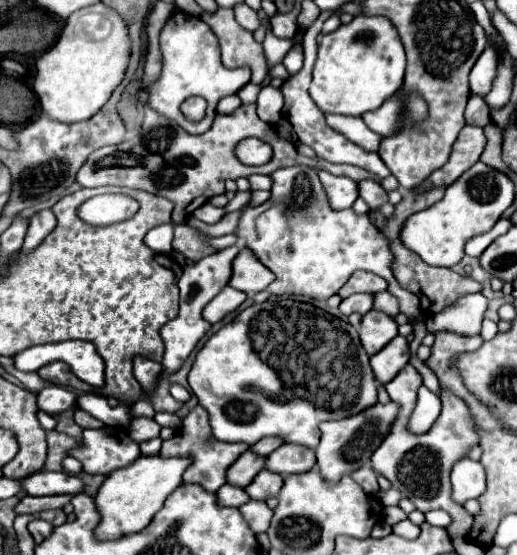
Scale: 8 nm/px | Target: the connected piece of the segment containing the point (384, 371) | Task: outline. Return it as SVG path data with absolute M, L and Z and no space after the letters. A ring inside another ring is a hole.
M397 335L391 343L387 343L379 353L371 357L371 369L375 373L377 383L389 383L409 363L409 357L409 345L405 337Z

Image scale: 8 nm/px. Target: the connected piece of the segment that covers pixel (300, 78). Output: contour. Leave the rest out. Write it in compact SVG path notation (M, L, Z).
M323 11L317 21L305 31L305 39L303 39L303 53L305 53L305 63L301 67L301 71L297 75L293 75L291 79L287 79L283 85L281 85L281 93L285 97L285 105L283 105L283 115L285 119L293 125L293 131L297 135L297 139L305 145L309 145L319 159L327 159L329 163L347 163L347 165L355 165L355 167L361 167L381 179L389 177L389 171L387 167L381 163L381 157L375 153L375 151L365 151L363 147L355 145L353 141L349 141L345 135L333 131L327 123L325 123L325 113L319 111L319 107L315 105L315 101L309 97L309 83L311 83L311 69L313 69L313 63L315 63L315 51L317 51L317 35L321 33L321 27L323 27L323 21L329 19L333 15L333 11Z

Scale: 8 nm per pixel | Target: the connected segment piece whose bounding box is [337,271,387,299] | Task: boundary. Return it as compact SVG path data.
M357 271L351 275L351 279L339 289L339 297L345 299L349 295L355 295L355 293L379 293L379 291L385 291L387 289L387 283L375 275L375 273L369 273L369 271Z

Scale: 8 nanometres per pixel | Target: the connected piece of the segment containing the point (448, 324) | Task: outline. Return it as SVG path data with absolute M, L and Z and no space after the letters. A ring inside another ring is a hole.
M471 293L455 307L447 307L447 311L441 311L437 315L431 315L427 319L427 331L459 331L459 335L479 335L483 313L487 309L487 299L481 293Z

